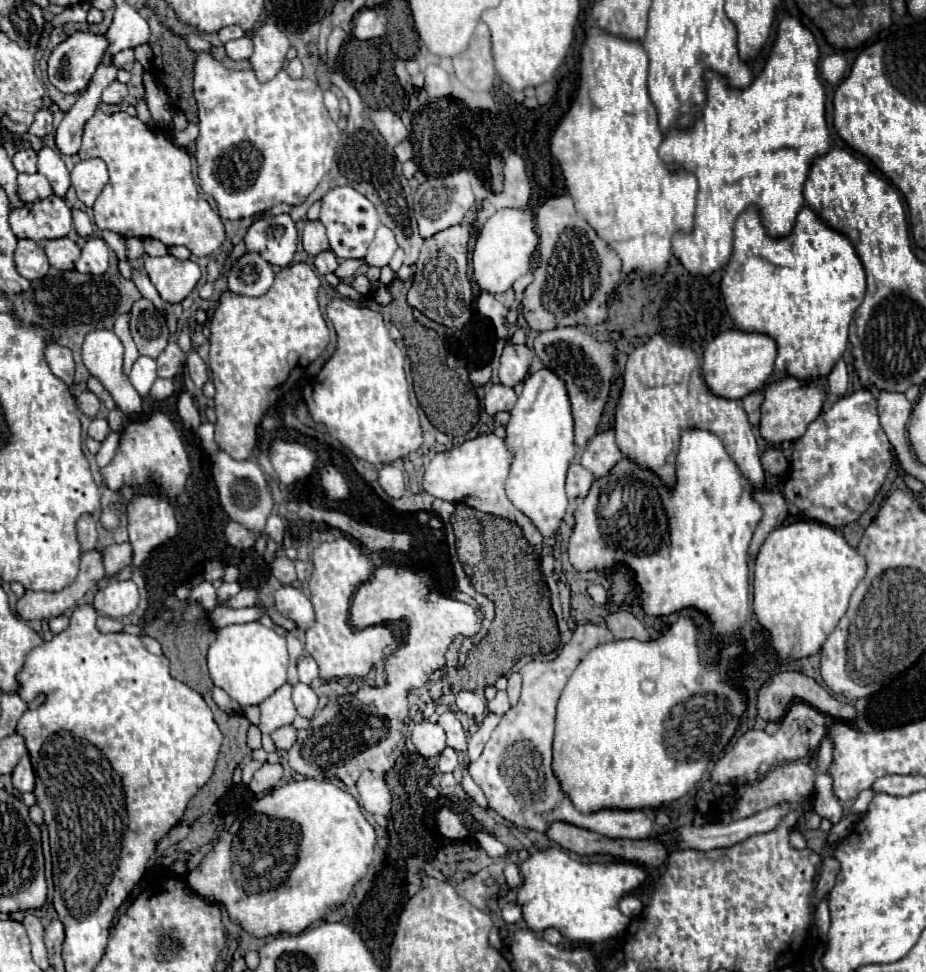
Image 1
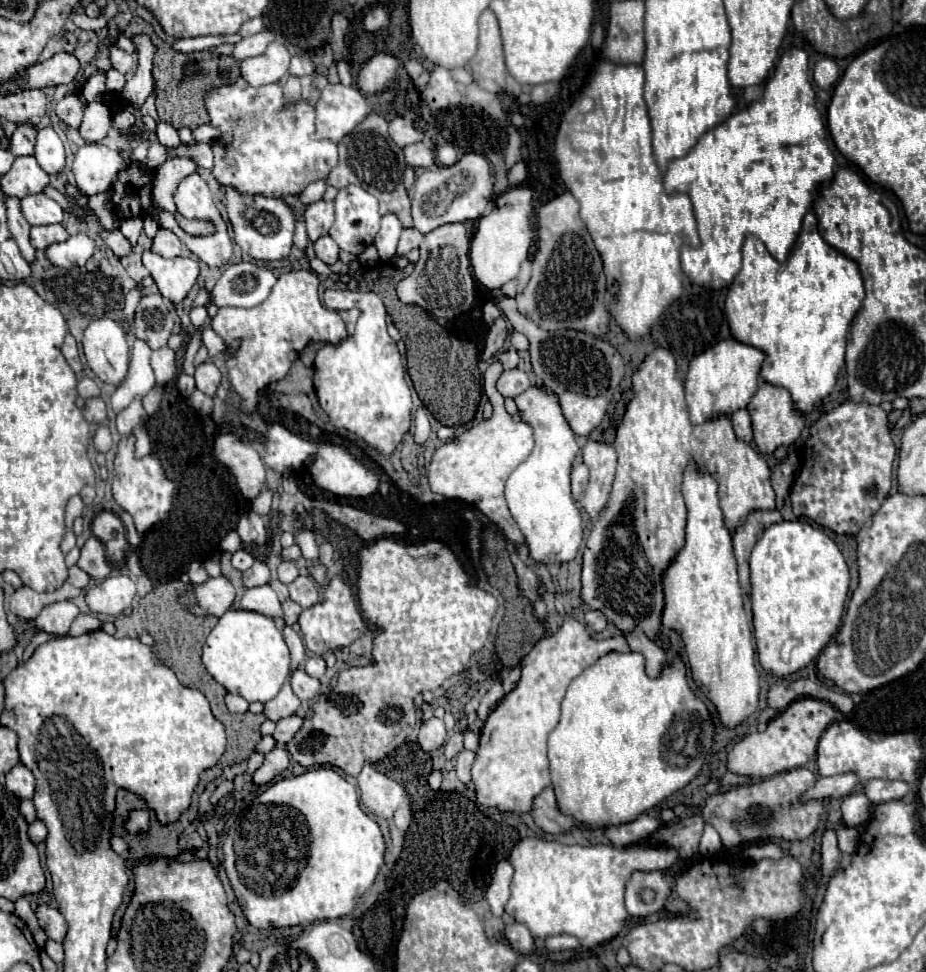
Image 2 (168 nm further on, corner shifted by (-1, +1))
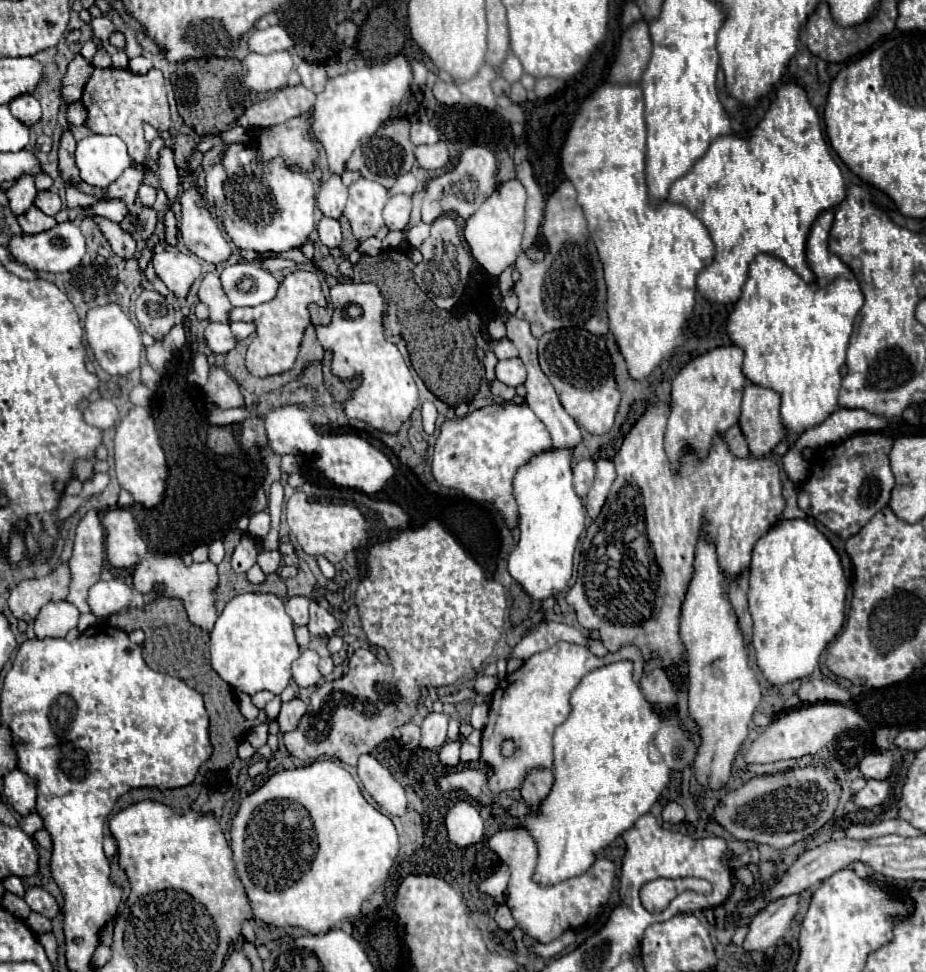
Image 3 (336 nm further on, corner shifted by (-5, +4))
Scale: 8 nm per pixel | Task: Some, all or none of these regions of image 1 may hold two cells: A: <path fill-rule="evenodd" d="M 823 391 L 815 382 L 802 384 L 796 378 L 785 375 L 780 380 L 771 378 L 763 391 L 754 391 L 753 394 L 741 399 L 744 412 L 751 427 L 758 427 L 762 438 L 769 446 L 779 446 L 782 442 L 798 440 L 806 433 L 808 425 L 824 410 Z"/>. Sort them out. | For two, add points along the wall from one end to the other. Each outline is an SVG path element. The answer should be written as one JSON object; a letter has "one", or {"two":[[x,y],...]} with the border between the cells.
{"A":{"two":[[763,391],[763,398],[759,404],[759,425]]}}

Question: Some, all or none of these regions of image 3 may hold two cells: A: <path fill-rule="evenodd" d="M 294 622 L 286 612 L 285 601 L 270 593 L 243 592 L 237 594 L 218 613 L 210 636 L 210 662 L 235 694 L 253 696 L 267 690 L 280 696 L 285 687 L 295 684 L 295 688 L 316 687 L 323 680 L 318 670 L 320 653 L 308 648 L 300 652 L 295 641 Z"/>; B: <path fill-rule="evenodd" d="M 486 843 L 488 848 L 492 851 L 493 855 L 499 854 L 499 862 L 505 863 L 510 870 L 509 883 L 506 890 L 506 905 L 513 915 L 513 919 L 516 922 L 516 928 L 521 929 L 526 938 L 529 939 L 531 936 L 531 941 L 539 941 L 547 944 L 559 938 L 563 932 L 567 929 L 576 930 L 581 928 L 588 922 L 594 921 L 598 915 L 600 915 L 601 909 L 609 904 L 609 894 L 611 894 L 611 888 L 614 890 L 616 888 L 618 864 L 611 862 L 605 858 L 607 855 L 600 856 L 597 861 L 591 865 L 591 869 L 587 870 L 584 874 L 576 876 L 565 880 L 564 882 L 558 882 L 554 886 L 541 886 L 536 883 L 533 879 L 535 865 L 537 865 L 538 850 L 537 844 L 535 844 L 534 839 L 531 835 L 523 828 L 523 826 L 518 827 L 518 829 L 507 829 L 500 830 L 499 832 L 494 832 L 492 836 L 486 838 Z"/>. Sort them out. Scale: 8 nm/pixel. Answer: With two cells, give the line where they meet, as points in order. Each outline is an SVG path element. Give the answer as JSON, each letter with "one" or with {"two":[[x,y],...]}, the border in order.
{"A":{"two":[[300,652],[291,664],[291,680],[293,683]]},"B":"one"}

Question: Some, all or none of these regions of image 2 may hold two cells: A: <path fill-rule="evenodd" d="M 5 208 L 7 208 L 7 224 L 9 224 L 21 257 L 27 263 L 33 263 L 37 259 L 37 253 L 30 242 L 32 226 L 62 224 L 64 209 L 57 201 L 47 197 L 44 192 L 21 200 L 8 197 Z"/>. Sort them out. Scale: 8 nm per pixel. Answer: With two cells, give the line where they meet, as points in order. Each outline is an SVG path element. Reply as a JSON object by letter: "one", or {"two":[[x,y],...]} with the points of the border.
{"A":{"two":[[20,200],[19,208],[21,214],[31,226]]}}

